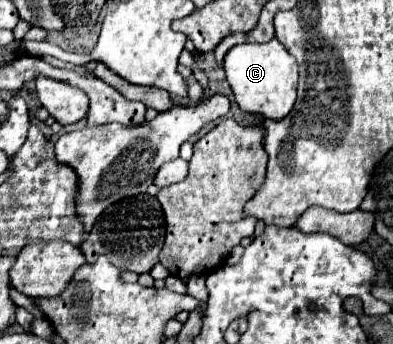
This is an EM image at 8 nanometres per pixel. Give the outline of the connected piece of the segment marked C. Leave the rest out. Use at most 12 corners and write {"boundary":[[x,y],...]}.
{"boundary":[[274,38],[238,44],[224,72],[242,112],[282,120],[298,64]]}

